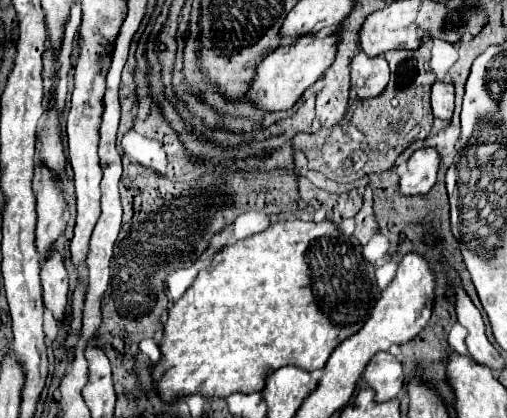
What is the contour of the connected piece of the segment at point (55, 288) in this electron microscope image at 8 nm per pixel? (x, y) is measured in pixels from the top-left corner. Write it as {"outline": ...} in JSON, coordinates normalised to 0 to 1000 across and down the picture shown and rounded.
{"outline":[[[105,591],[97,615],[81,629],[81,682],[85,682],[85,725],[105,744],[108,763],[120,768],[132,749],[132,648],[120,605]]]}

